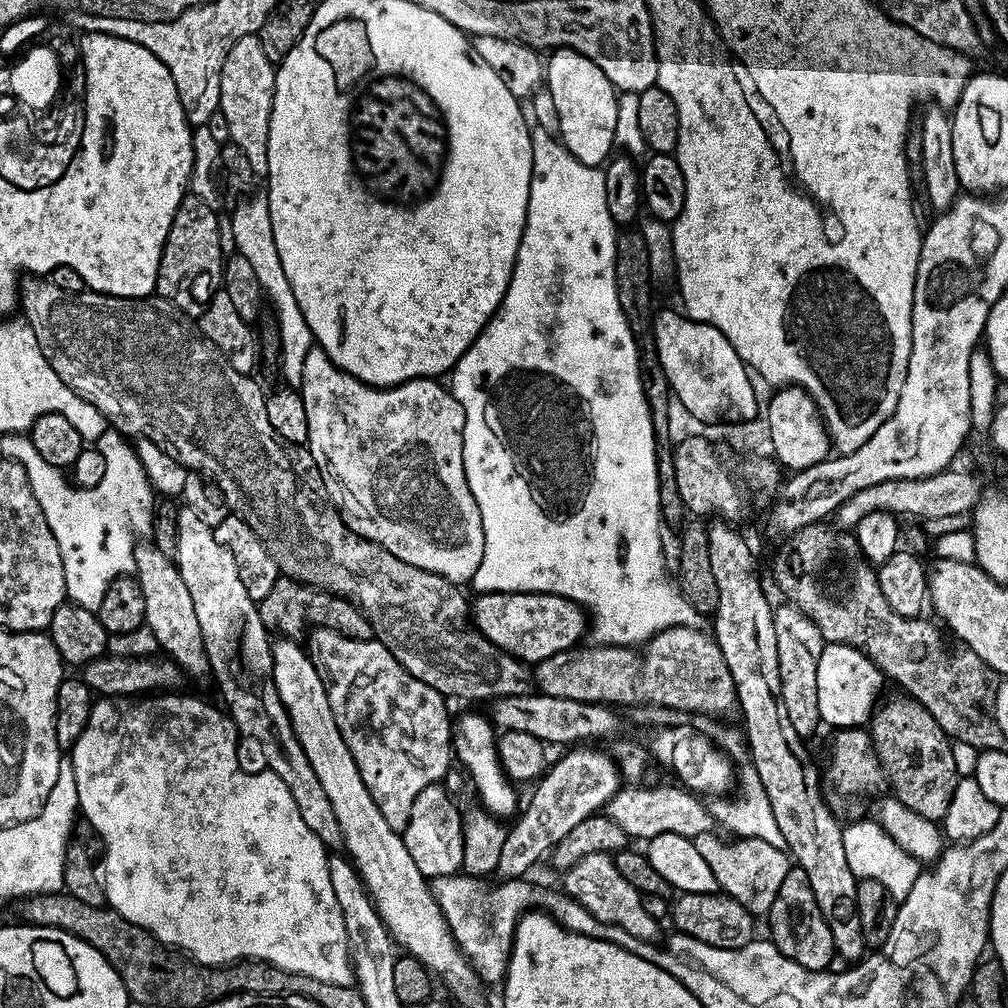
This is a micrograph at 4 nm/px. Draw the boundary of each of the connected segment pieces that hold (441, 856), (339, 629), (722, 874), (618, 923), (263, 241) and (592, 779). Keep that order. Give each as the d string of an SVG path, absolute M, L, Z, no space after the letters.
M443 783L431 784L414 798L414 806L410 810L410 822L402 833L406 850L410 850L410 858L414 858L414 866L425 878L438 876L454 876L464 866L464 834L462 831L462 812L456 809L454 801L448 797Z
M280 576L274 582L274 590L270 590L270 594L266 594L266 598L259 601L258 607L264 627L269 633L279 634L284 638L299 637L300 631L303 633L309 625L312 625L329 628L346 638L373 639L370 622L348 597L336 596L333 592L321 592L319 588L299 584L297 580L291 580L289 576Z
M710 831L694 837L698 854L702 854L706 866L710 866L723 895L738 901L753 917L763 917L774 906L774 898L778 898L778 886L782 886L782 878L786 878L790 867L789 853L758 838L734 838L725 846L724 852L720 852L716 835L715 831Z
M609 853L586 854L582 862L570 866L563 876L563 891L578 901L583 908L590 910L594 918L598 918L604 924L612 924L615 928L626 930L626 934L642 942L652 942L657 939L655 936L659 934L660 928L656 925L655 918L648 913L649 909L640 900L641 892L622 878L618 866Z
M263 195L256 196L253 200L244 198L230 213L236 252L242 258L250 261L254 266L254 274L258 274L258 282L264 287L267 299L272 302L276 311L276 325L274 331L280 342L278 365L284 375L283 383L288 386L298 386L302 382L302 366L306 362L306 354L314 347L312 331L306 326L306 318L298 306L298 298L294 298L294 290L286 278L286 270L282 270L282 258L278 258L278 246L274 246L274 226L270 222L270 210L267 199Z
M576 746L569 749L562 758L555 760L545 771L544 775L537 781L537 784L526 810L519 813L520 818L516 825L505 831L502 844L502 851L499 854L498 866L495 875L499 879L513 880L525 877L528 868L532 867L544 854L547 855L554 845L557 845L562 838L570 834L575 826L578 826L582 819L595 815L607 804L613 794L622 786L622 774L617 761L612 759L600 750L594 750L592 746Z

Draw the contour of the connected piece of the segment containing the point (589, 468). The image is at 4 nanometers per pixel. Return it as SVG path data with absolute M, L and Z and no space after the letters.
M533 127L533 128L532 128L532 129L531 129L531 133L532 133L532 185L531 185L531 186L530 186L530 198L529 198L529 199L528 199L528 213L527 213L527 214L526 214L526 226L525 226L525 227L524 227L524 233L523 233L523 234L522 234L522 242L521 242L521 243L520 243L520 245L519 245L519 246L518 246L518 254L517 254L517 255L516 255L516 265L515 265L515 266L514 266L514 270L513 270L513 271L512 271L512 277L511 277L511 278L510 278L510 286L509 286L509 287L508 287L508 289L507 289L507 290L506 290L506 294L505 294L505 295L504 295L504 297L503 297L503 298L502 298L502 302L501 302L501 303L500 303L500 305L499 305L499 306L498 306L498 310L497 310L497 311L496 311L496 312L495 312L495 313L494 313L494 314L493 314L493 315L492 315L492 317L491 317L491 318L490 318L490 322L489 322L489 323L488 323L488 324L487 324L487 325L486 325L486 327L484 327L484 329L483 329L483 330L481 330L481 331L480 331L480 333L479 333L479 334L478 334L478 338L477 338L477 339L476 339L476 340L475 340L475 342L473 342L473 343L472 343L472 344L471 344L471 346L470 346L470 347L469 347L469 348L468 348L468 349L467 349L467 350L466 350L466 354L462 354L462 358L461 358L461 359L460 359L460 360L459 360L459 361L458 361L458 362L457 362L457 363L456 363L456 366L455 366L455 368L453 368L453 369L452 369L452 371L451 371L451 373L450 373L450 379L452 379L452 384L451 384L451 383L450 383L450 391L451 391L451 393L452 393L452 395L453 395L453 396L455 396L455 398L456 398L456 401L457 401L457 402L458 402L458 403L459 403L459 404L461 404L461 405L462 405L462 406L463 406L463 407L464 407L464 441L463 441L463 442L462 442L462 462L463 462L463 463L464 463L464 469L465 469L465 470L466 470L466 482L467 482L467 483L468 483L468 485L469 485L469 486L470 486L470 494L474 494L474 502L478 502L478 510L479 510L479 511L480 511L480 513L481 513L481 514L482 514L482 530L483 530L483 531L484 531L484 553L483 553L483 554L482 554L482 566L478 566L478 570L477 570L477 571L476 571L476 573L475 573L475 574L474 574L474 575L473 575L473 576L472 576L472 578L471 578L471 581L470 581L470 584L471 584L471 587L472 587L472 586L474 586L474 587L476 587L476 589L475 589L475 591L476 591L476 592L477 592L477 593L482 593L482 592L549 592L549 593L550 593L550 594L554 594L554 595L555 595L555 596L565 596L565 598L566 598L566 599L567 599L567 600L572 600L572 601L574 601L574 603L575 603L575 604L578 604L578 605L580 605L580 607L581 607L581 608L583 608L583 609L584 609L584 611L585 611L585 613L587 613L587 615L588 615L588 616L589 616L589 617L590 617L590 636L593 636L593 638L594 638L594 639L596 639L596 640L593 640L593 641L595 641L595 643L596 643L596 644L597 644L597 645L602 645L602 644L619 644L619 645L621 645L621 646L643 646L643 645L645 645L645 644L647 644L647 643L648 643L648 641L649 641L649 640L653 640L653 638L654 638L654 637L655 637L655 636L657 636L657 635L658 635L658 633L660 633L660 632L665 632L665 630L666 630L666 629L668 629L668 628L697 628L697 629L699 629L699 628L700 628L700 627L701 627L701 623L700 623L700 620L702 620L702 616L701 616L701 613L698 613L698 612L696 612L696 611L695 611L695 610L694 610L694 606L690 606L690 602L686 602L686 598L685 598L685 597L684 597L684 596L683 596L683 595L682 595L682 594L681 594L681 592L680 592L680 590L679 590L679 587L677 587L677 585L676 585L676 584L675 584L675 583L673 583L673 581L672 581L672 584L671 584L671 582L670 582L670 581L668 581L668 576L667 576L667 574L666 574L666 573L664 573L664 556L663 556L663 554L662 554L662 553L660 553L660 528L661 528L661 529L662 529L662 521L661 521L661 519L660 519L660 495L659 495L659 494L658 494L658 466L657 466L657 465L656 465L656 439L655 439L655 438L654 438L654 426L653 426L653 425L652 425L652 419L651 419L651 418L650 418L650 410L649 410L649 409L648 409L648 403L647 403L647 402L646 402L646 394L645 394L645 393L644 393L644 391L643 391L643 390L642 390L642 378L641 378L641 377L640 377L640 355L639 355L639 354L638 354L638 350L637 350L637 349L636 349L636 340L635 340L635 338L633 338L633 337L632 337L632 331L631 331L631 330L630 330L630 326L629 326L629 325L628 325L628 323L627 323L627 322L626 322L626 318L625 318L625 317L624 317L624 315L623 315L623 314L622 314L622 306L618 306L618 290L617 290L617 289L616 289L616 287L615 287L615 286L614 286L614 258L615 258L615 257L616 257L616 238L617 238L617 235L618 235L618 225L617 225L617 223L616 223L616 221L615 221L615 220L613 220L613 218L612 218L612 215L611 215L611 214L610 214L610 210L609 210L609 209L608 209L608 207L607 207L607 206L606 206L606 182L605 182L605 181L604 181L604 172L603 172L603 171L601 171L601 169L600 169L600 168L591 168L591 167L590 167L590 166L586 166L586 165L585 165L585 164L583 164L583 163L582 163L582 162L578 162L578 158L574 158L574 154L570 154L570 150L566 150L566 149L565 149L565 148L564 148L564 146L563 146L563 143L561 143L561 141L560 141L560 140L559 140L559 139L557 139L557 137L554 137L554 136L551 136L551 135L550 135L550 134L546 134L546 130L542 130L542 129L541 129L541 128L538 128L538 127Z

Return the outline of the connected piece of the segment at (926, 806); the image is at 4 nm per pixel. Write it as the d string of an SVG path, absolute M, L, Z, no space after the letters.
M907 694L896 695L900 696L894 697L893 700L886 701L887 699L885 699L873 711L870 719L872 745L884 771L884 779L891 795L895 796L898 802L902 802L902 806L914 810L914 814L922 814L922 818L927 820L943 821L946 806L950 806L950 798L954 794L954 786L958 779L956 756L952 753L953 741L948 739L942 726L938 726L938 722L934 722L934 718L917 700L913 700Z

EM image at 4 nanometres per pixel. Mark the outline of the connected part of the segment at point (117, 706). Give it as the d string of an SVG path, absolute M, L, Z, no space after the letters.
M144 694L139 698L105 696L97 699L90 710L86 730L82 730L78 742L70 749L74 782L78 786L79 811L104 843L102 883L107 907L122 914L122 918L131 924L145 928L161 944L187 954L197 964L227 966L241 960L263 960L287 972L318 978L318 982L330 982L334 986L353 985L355 977L348 952L346 925L330 882L329 849L325 848L318 834L306 826L290 790L286 790L286 782L282 782L278 774L267 770L247 772L240 765L240 756L236 753L238 733L231 715L227 711L219 712L214 705L196 696L176 695L180 694Z

